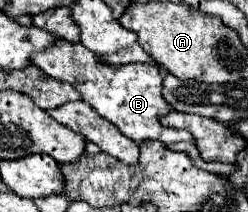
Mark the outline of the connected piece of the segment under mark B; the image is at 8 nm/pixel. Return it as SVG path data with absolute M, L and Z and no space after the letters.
M62 39L56 41L50 49L34 53L34 57L30 57L30 63L48 73L50 77L74 85L74 89L82 95L84 103L88 103L98 115L114 123L122 135L136 143L142 143L146 139L156 139L160 143L194 141L188 131L162 127L158 123L158 115L170 113L172 107L162 97L162 73L152 63L106 65L82 43L68 43Z

